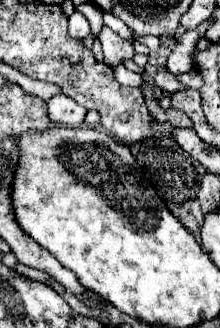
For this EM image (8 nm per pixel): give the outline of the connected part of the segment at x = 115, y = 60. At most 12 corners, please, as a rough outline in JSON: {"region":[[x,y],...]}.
{"region":[[103,26],[99,40],[105,62],[121,66],[135,54],[133,44]]}

